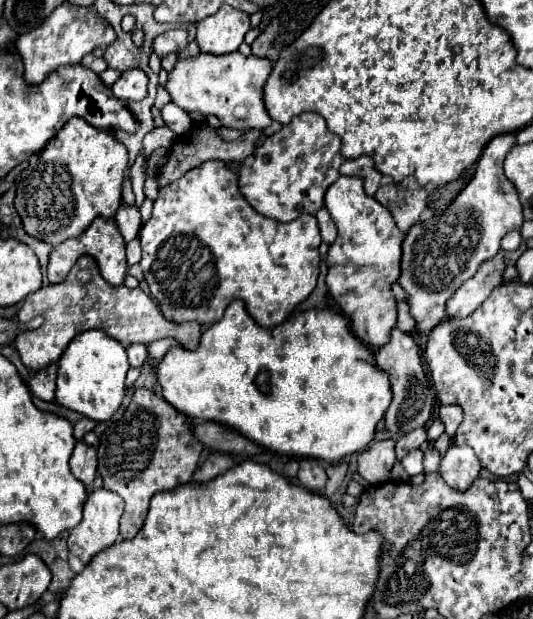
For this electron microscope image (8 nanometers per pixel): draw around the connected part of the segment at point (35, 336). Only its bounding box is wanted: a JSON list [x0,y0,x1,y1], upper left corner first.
[16,256,202,370]

